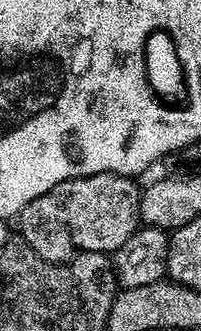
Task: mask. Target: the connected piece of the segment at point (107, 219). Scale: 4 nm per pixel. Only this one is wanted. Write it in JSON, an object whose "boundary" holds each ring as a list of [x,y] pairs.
{"boundary":[[[110,172],[59,182],[59,186],[47,190],[47,194],[27,202],[19,217],[20,239],[29,244],[39,258],[52,264],[64,264],[82,252],[112,254],[142,223],[142,189],[137,188],[137,183],[132,176]]]}

